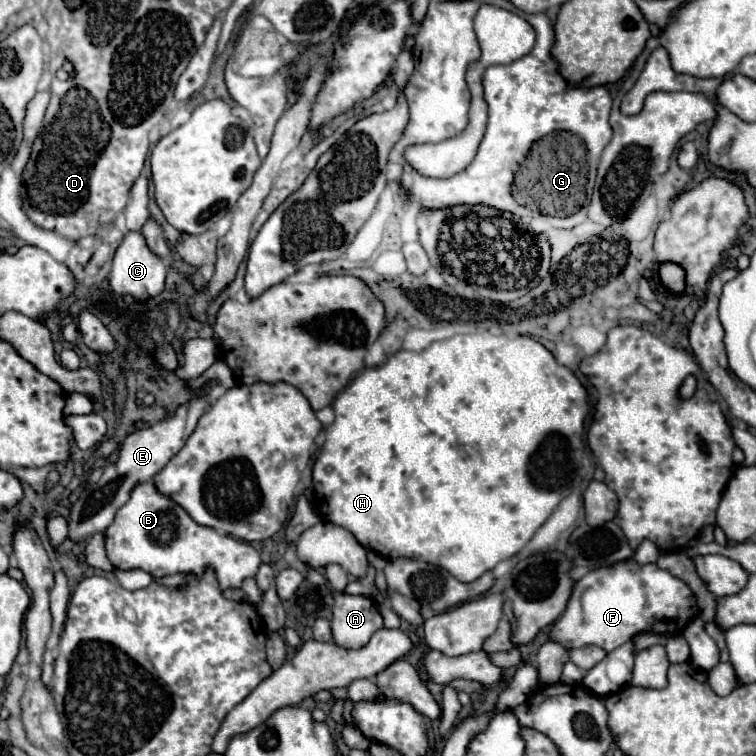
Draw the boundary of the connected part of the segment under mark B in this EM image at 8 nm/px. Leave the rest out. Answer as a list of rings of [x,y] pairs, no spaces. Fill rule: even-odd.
[[[152,481],[138,485],[132,497],[116,513],[114,523],[104,531],[106,553],[116,569],[142,569],[152,577],[176,573],[202,575],[208,567],[216,573],[220,589],[240,589],[246,577],[254,577],[260,555],[246,541],[220,535],[214,529],[196,525],[192,517],[168,495],[160,493]]]

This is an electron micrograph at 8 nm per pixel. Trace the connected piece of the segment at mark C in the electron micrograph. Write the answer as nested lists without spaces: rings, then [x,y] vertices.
[[[128,231],[116,249],[108,281],[110,281],[112,291],[118,295],[130,293],[136,299],[148,299],[148,297],[158,295],[164,289],[166,269],[168,269],[166,259],[162,259],[160,255],[150,251],[150,247],[146,245],[146,237],[140,231]]]

